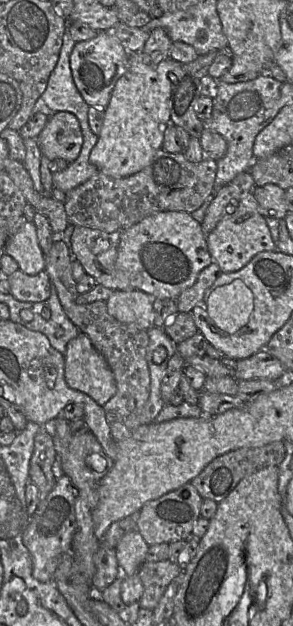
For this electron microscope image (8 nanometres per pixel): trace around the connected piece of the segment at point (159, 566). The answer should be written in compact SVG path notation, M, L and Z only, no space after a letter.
M169 559L158 562L145 561L138 570L138 575L144 586L143 595L139 600L140 606L154 610L167 586L181 572L182 567Z

